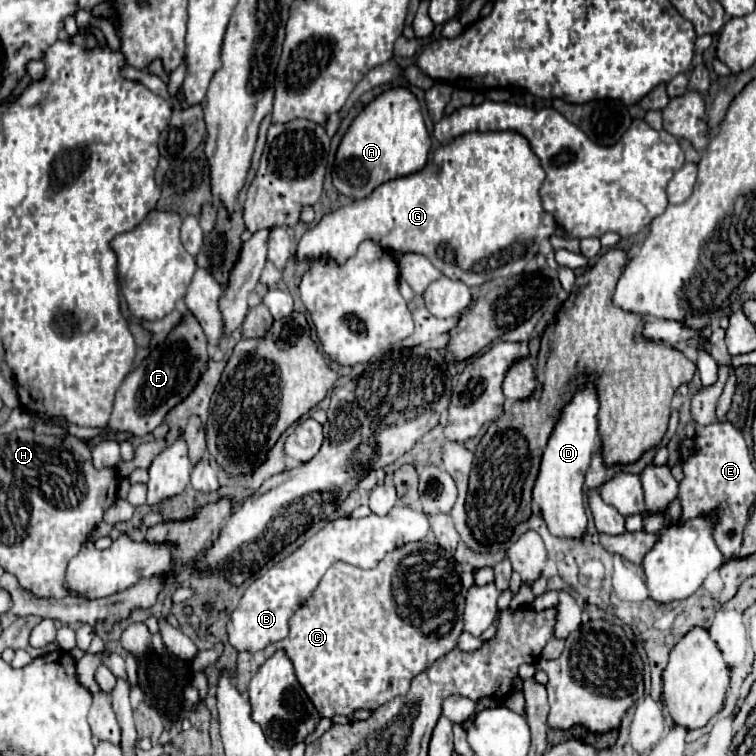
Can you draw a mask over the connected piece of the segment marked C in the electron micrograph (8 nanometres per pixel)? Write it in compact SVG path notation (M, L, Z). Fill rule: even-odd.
M412 542L396 548L374 570L334 562L316 588L316 594L292 616L290 636L270 644L264 650L264 656L270 658L276 650L286 652L298 682L324 718L336 714L348 716L360 708L376 710L396 696L406 694L414 676L456 648L464 630L462 616L466 592L472 586L474 574L464 572L438 544Z

